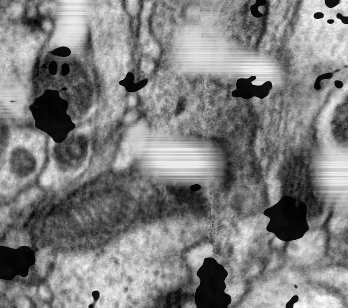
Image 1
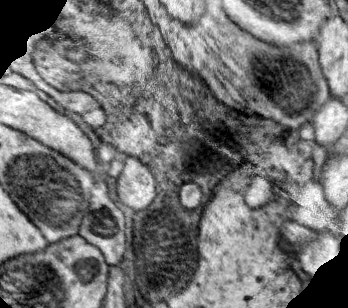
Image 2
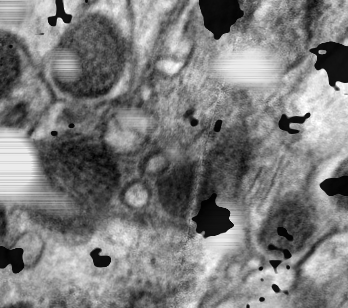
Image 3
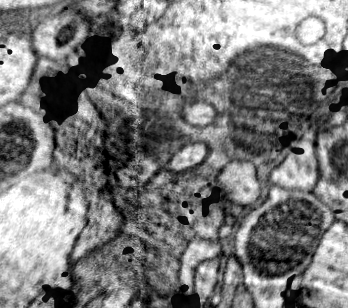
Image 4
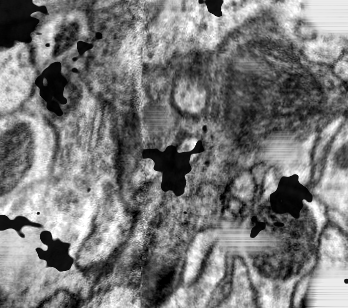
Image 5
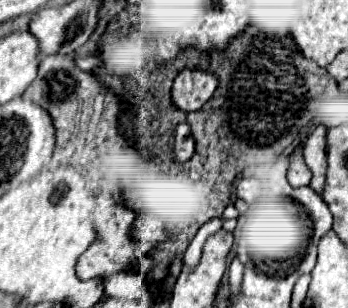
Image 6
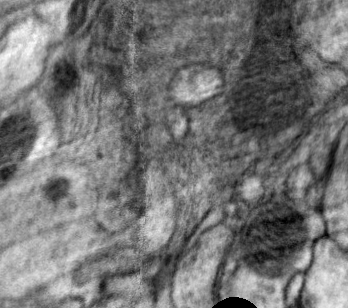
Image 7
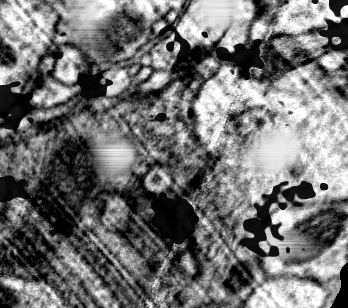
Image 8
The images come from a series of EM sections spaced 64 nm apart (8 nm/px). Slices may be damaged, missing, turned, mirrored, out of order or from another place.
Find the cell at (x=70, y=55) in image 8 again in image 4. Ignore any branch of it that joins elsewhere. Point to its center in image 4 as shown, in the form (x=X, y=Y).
(x=302, y=169)

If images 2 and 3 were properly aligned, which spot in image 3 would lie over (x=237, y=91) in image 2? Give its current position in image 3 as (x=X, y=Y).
(x=260, y=188)

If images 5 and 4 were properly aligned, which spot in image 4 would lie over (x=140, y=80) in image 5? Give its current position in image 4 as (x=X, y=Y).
(x=137, y=92)

